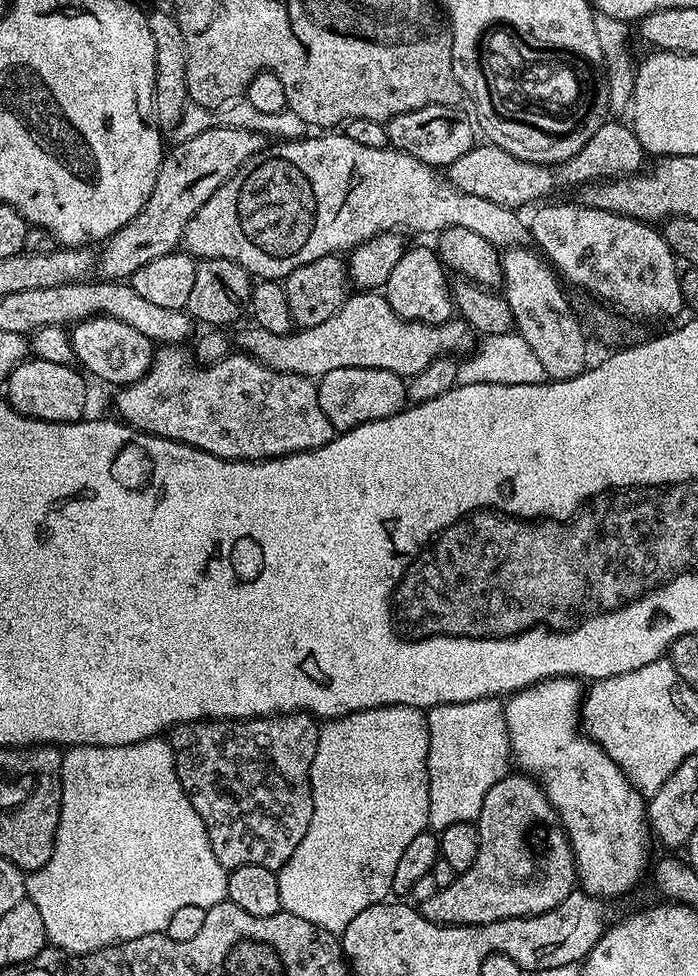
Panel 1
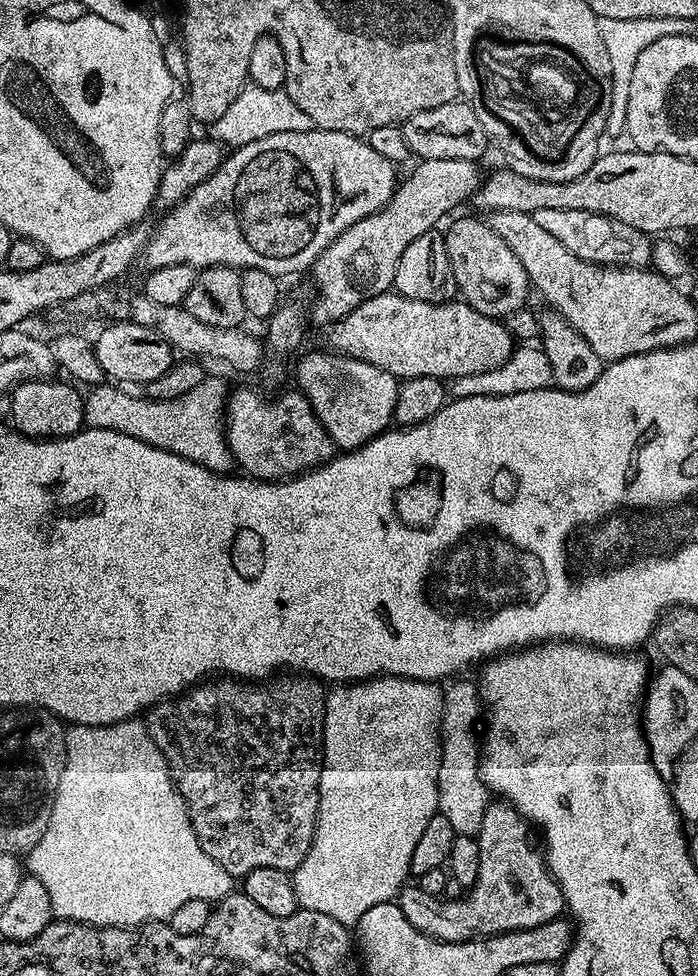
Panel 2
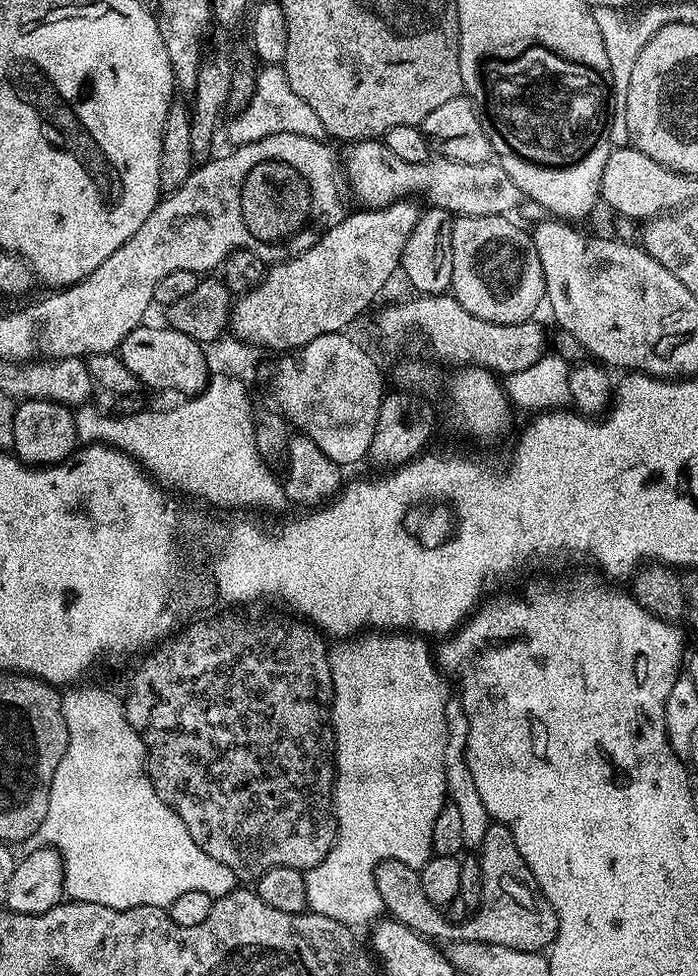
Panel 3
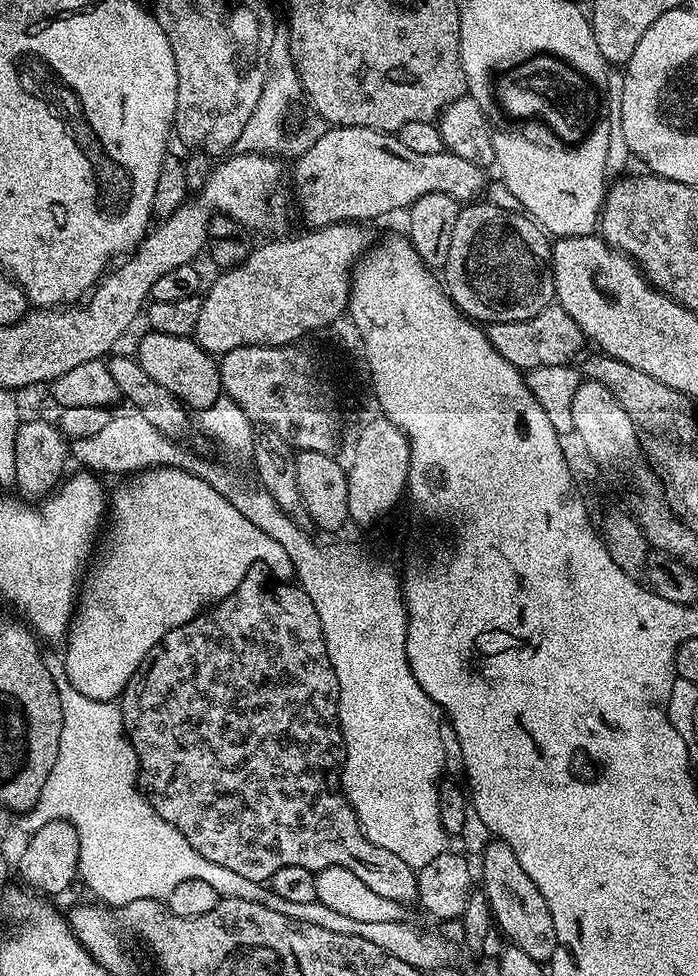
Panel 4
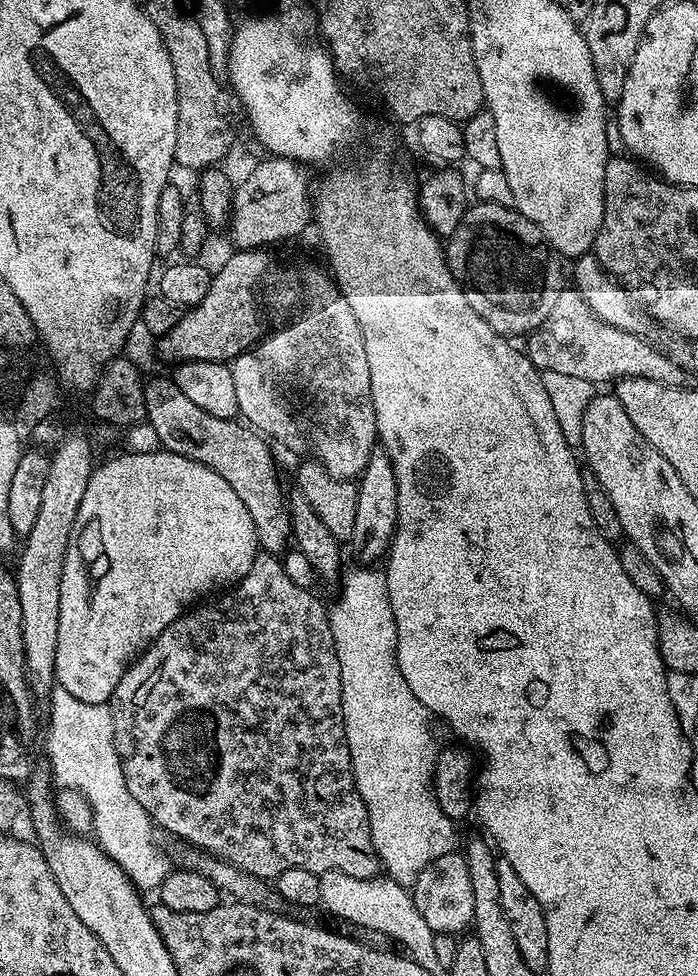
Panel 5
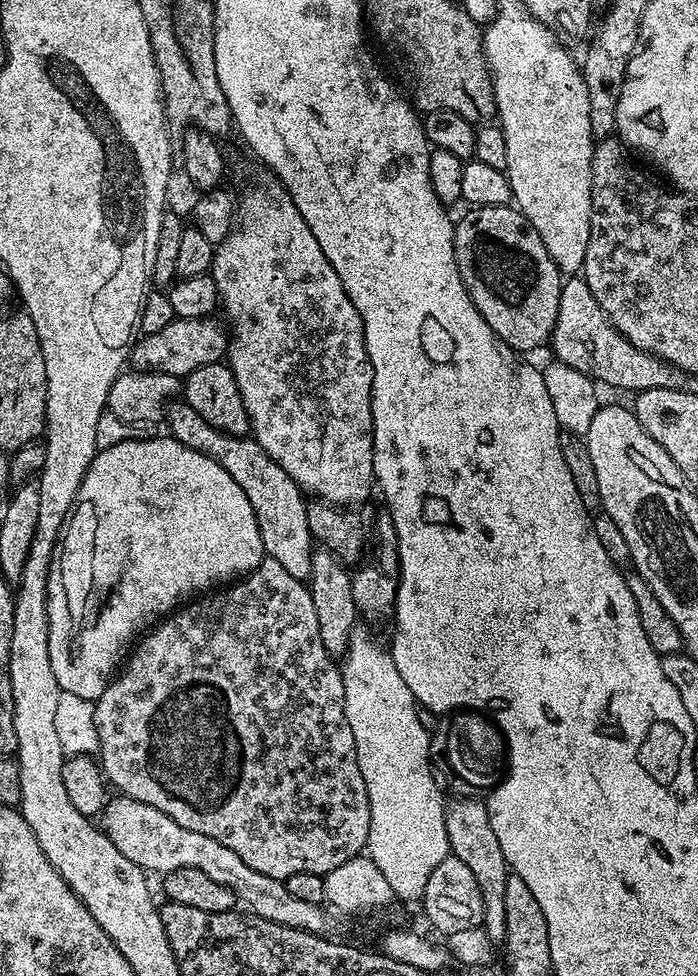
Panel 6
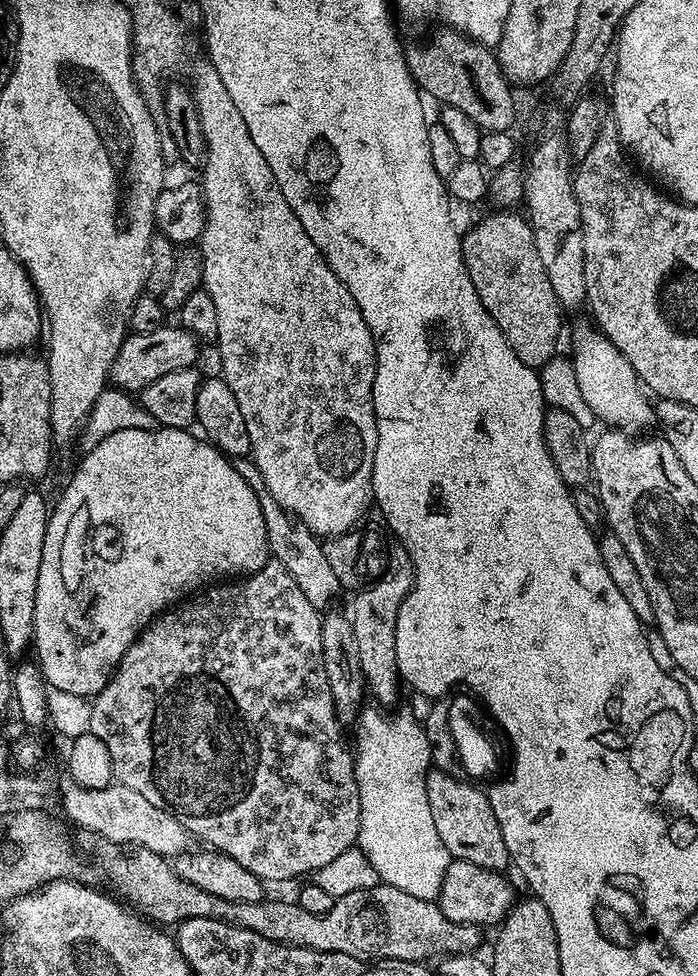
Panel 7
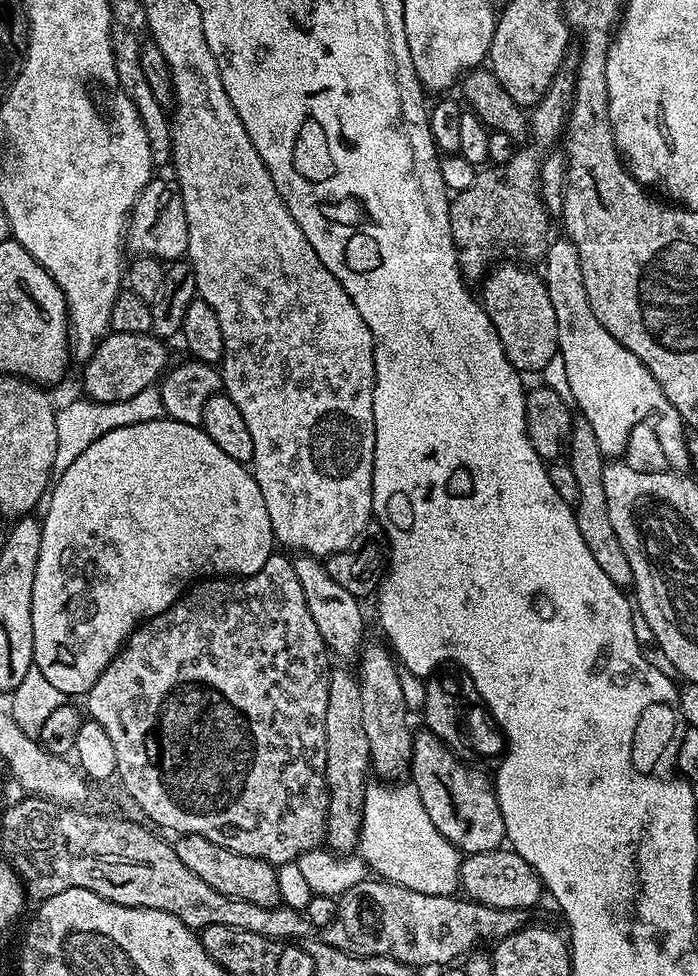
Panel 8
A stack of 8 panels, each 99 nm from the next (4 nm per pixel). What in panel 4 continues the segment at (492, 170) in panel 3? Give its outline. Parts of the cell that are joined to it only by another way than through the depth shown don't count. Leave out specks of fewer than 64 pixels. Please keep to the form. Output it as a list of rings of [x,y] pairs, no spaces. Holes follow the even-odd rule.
[[[335,126],[327,129],[329,132],[324,132],[308,149],[303,149],[304,157],[296,164],[296,196],[300,199],[300,212],[309,220],[309,225],[312,228],[325,228],[328,224],[342,224],[345,222],[368,222],[364,220],[372,220],[375,216],[384,216],[387,212],[396,212],[407,210],[412,207],[413,202],[418,198],[422,198],[424,194],[450,194],[450,198],[461,202],[472,202],[477,199],[476,196],[485,191],[486,176],[485,169],[478,167],[474,162],[466,162],[466,158],[458,158],[453,152],[447,150],[438,154],[414,154],[414,150],[409,150],[406,146],[402,146],[399,135],[390,132],[379,132],[373,128],[363,128],[362,126],[346,126],[338,128]]]

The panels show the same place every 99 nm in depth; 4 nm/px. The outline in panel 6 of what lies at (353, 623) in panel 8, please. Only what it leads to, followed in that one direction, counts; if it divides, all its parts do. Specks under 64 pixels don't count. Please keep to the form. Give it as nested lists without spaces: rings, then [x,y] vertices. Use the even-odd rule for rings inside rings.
[[[173,402],[166,409],[167,431],[182,446],[190,446],[190,450],[198,450],[202,454],[217,460],[242,486],[242,494],[246,494],[246,499],[250,506],[254,506],[254,514],[258,522],[258,534],[262,534],[262,546],[264,547],[267,559],[279,562],[283,568],[294,578],[307,581],[312,575],[312,549],[314,547],[314,537],[310,530],[308,521],[308,504],[305,493],[300,491],[300,487],[258,446],[258,442],[253,440],[251,435],[231,436],[206,422],[198,410],[194,410],[189,404],[183,402]]]

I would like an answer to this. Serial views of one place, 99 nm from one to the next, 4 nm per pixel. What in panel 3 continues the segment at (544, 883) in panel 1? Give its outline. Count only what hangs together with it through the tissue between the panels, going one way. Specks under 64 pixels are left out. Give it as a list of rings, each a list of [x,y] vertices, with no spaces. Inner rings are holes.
[[[489,823],[486,838],[482,838],[478,849],[478,859],[482,870],[480,904],[461,924],[452,925],[444,920],[443,911],[426,898],[419,871],[398,861],[381,862],[375,868],[376,886],[381,892],[384,912],[431,942],[475,940],[518,951],[543,953],[556,938],[556,911],[540,893],[534,874],[530,874],[530,866],[526,866],[522,854],[518,854],[518,846],[514,846],[514,838],[506,826]]]

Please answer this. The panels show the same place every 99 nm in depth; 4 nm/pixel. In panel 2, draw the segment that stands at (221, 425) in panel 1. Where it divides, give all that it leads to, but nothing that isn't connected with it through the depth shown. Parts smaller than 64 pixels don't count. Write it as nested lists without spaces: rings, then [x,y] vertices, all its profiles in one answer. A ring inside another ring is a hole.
[[[240,388],[231,393],[227,397],[227,409],[226,409],[226,435],[229,450],[232,452],[232,459],[238,465],[240,464],[239,471],[241,473],[247,474],[249,477],[266,480],[269,482],[275,482],[277,480],[282,480],[285,478],[295,478],[300,475],[302,472],[310,472],[314,468],[320,468],[324,464],[329,464],[332,461],[333,456],[337,455],[338,449],[334,441],[331,440],[330,434],[327,433],[327,430],[323,428],[322,422],[319,421],[318,417],[315,416],[314,409],[311,408],[310,402],[304,396],[302,391],[293,390],[294,392],[284,392],[281,391],[279,394],[281,396],[276,396],[271,400],[268,396],[263,396],[260,392],[255,392],[252,388]]]

